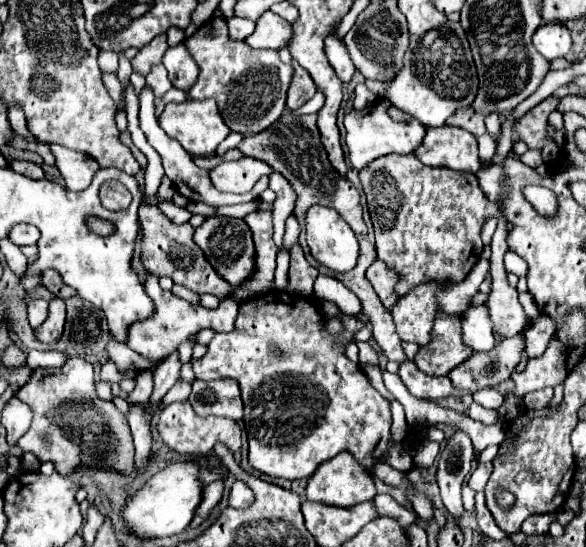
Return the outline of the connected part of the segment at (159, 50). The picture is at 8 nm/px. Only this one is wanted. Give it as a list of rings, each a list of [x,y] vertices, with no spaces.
[[[166,34],[156,36],[156,38],[154,38],[152,42],[148,42],[144,48],[140,48],[140,52],[136,54],[136,58],[132,60],[132,68],[146,76],[154,64],[160,64],[160,62],[162,62],[162,56],[164,56],[164,50],[166,50],[166,48],[168,48],[168,44],[166,44]]]

